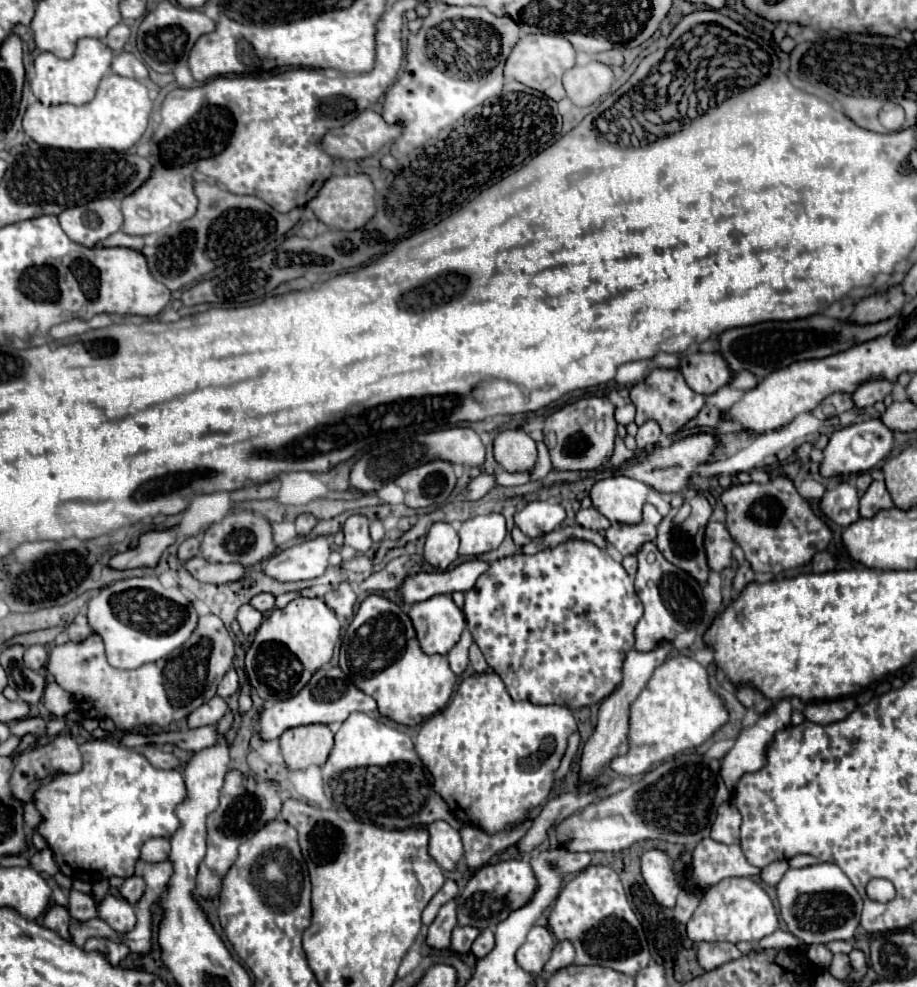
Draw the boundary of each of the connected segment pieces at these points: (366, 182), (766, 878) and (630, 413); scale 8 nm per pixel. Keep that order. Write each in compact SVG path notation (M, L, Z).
M357 173L357 175L345 175L345 177L329 177L321 191L307 203L309 209L329 227L343 229L343 231L355 231L361 229L373 215L375 215L375 187L369 175Z
M787 861L771 863L771 865L767 865L767 867L761 869L761 879L763 879L763 883L775 887L775 885L781 881L781 877L785 875L787 869L789 869L789 863L787 863Z
M631 403L619 407L619 409L615 411L615 419L617 419L619 425L629 425L629 423L633 423L633 419L635 419L635 407L633 407Z

